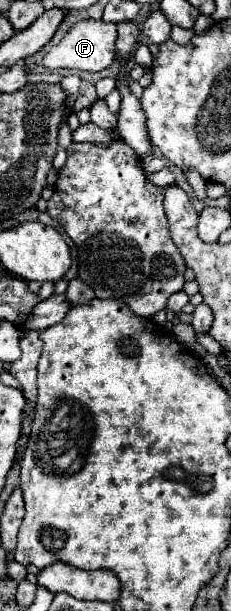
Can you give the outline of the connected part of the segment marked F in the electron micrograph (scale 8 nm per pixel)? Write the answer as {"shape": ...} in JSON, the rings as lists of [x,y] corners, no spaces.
{"shape":[[[83,19],[77,21],[67,35],[61,39],[59,45],[55,45],[45,57],[43,65],[51,71],[55,69],[81,69],[81,71],[103,71],[115,61],[115,39],[117,39],[117,25],[95,21],[95,19]]]}

